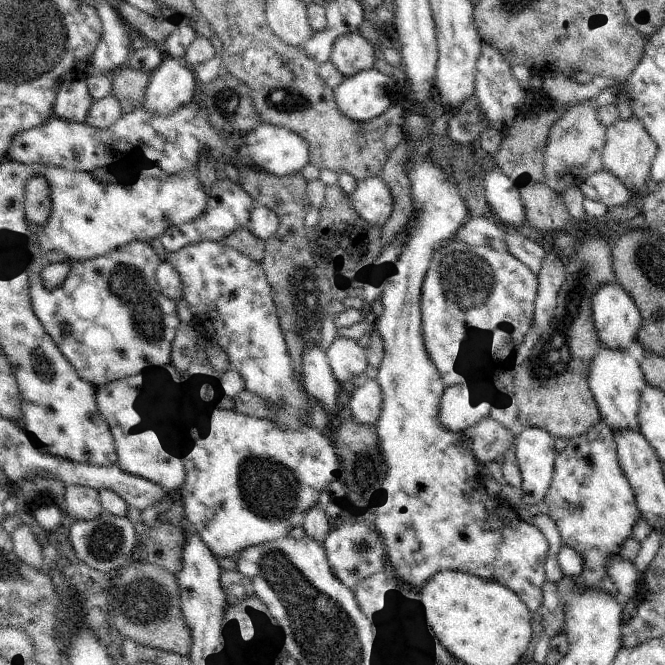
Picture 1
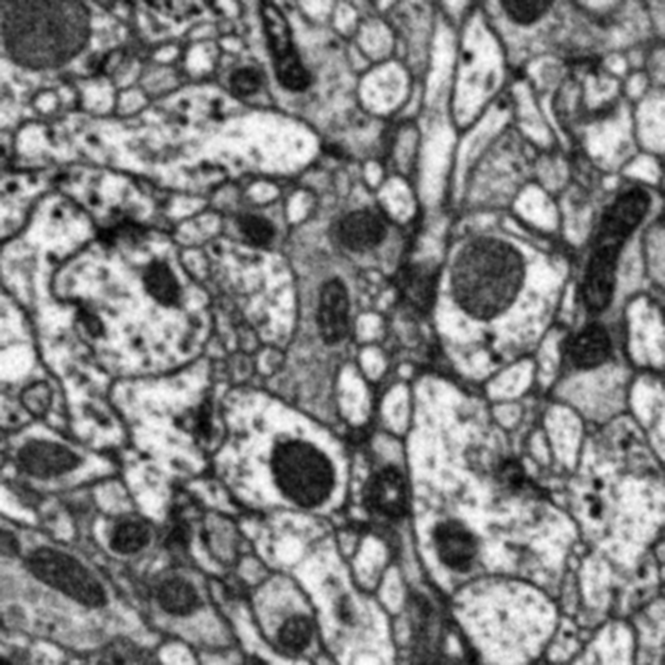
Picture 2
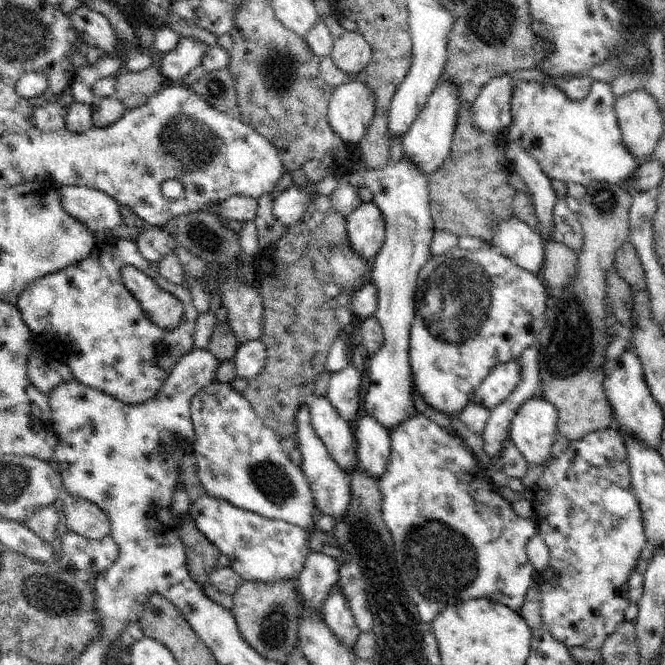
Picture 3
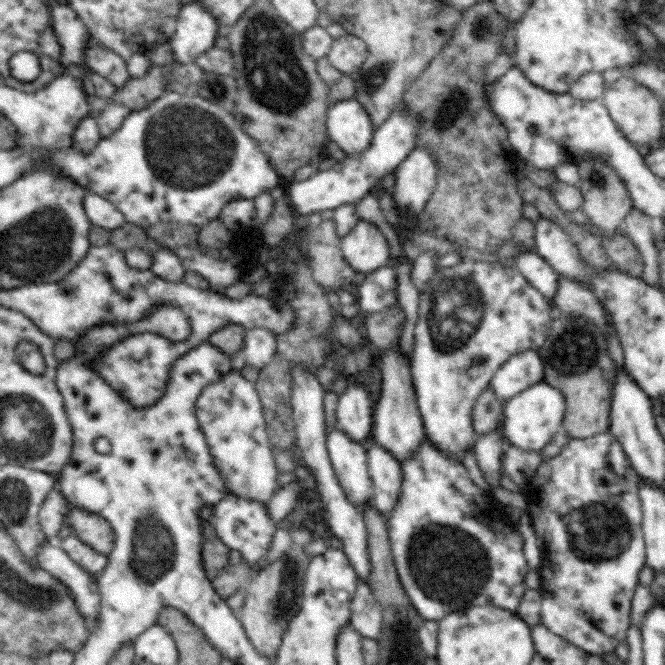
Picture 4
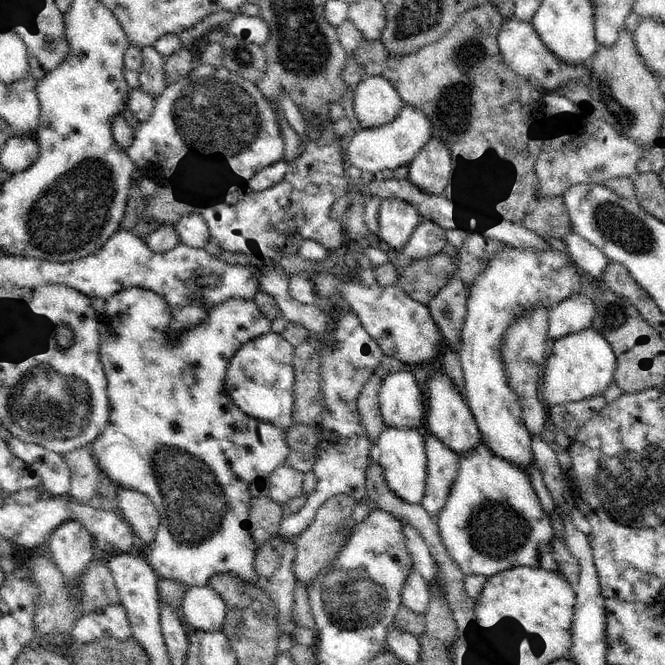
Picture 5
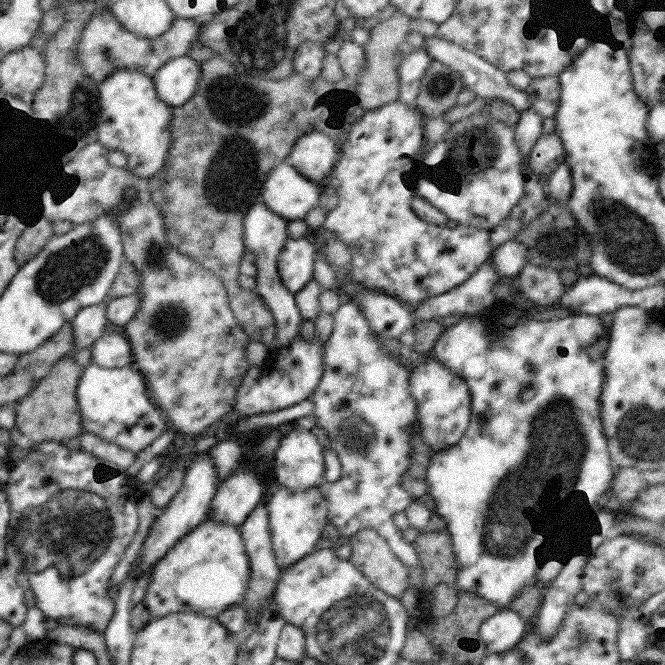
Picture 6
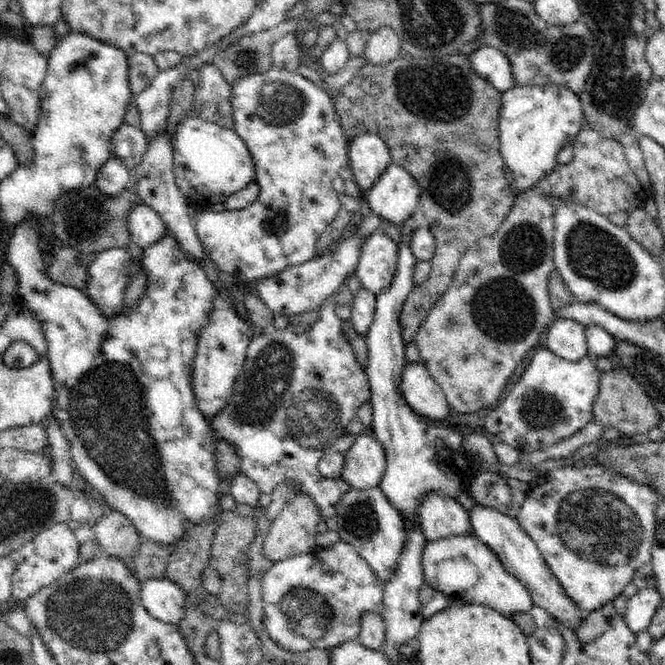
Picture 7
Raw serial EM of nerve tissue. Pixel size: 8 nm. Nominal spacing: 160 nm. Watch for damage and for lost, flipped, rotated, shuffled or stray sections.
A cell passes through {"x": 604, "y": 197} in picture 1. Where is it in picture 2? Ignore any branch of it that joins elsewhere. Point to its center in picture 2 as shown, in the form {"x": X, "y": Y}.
{"x": 646, "y": 168}

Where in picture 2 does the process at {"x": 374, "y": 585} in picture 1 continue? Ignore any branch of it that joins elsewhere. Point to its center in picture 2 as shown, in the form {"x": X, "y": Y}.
{"x": 392, "y": 593}

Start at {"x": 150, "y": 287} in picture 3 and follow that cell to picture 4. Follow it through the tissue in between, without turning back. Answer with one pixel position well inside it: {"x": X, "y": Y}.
{"x": 150, "y": 487}

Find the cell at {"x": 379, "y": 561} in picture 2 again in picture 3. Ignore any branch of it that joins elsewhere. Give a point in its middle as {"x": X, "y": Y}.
{"x": 337, "y": 614}

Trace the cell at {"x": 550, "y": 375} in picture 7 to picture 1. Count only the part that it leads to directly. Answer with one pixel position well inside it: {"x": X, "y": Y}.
{"x": 536, "y": 453}

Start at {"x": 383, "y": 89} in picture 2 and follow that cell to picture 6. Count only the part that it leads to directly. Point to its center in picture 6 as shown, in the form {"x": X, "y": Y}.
{"x": 311, "y": 156}

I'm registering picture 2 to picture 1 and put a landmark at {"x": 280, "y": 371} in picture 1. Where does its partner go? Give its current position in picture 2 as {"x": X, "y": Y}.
{"x": 306, "y": 359}

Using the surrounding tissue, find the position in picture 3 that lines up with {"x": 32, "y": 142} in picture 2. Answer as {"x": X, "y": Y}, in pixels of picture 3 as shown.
{"x": 8, "y": 152}

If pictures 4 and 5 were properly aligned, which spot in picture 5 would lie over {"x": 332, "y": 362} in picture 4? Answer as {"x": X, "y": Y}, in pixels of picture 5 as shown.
{"x": 366, "y": 325}

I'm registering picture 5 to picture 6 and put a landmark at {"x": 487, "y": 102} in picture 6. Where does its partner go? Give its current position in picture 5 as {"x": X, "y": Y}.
{"x": 201, "y": 71}

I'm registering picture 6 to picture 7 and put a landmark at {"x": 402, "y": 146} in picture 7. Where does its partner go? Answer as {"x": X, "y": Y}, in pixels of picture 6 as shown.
{"x": 277, "y": 161}

